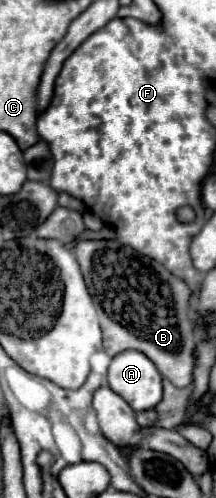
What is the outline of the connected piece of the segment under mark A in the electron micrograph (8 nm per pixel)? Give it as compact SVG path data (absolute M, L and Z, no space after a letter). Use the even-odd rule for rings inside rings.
M137 350L117 354L107 370L109 388L121 394L135 412L151 410L161 402L161 380L155 364Z

